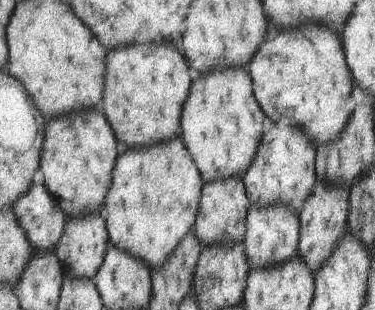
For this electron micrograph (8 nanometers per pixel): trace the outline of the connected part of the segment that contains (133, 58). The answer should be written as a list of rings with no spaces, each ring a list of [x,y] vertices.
[[[144,42],[108,52],[108,72],[104,83],[102,107],[116,136],[128,146],[144,146],[150,142],[164,144],[180,130],[180,116],[191,95],[192,74],[186,58],[174,44]]]

